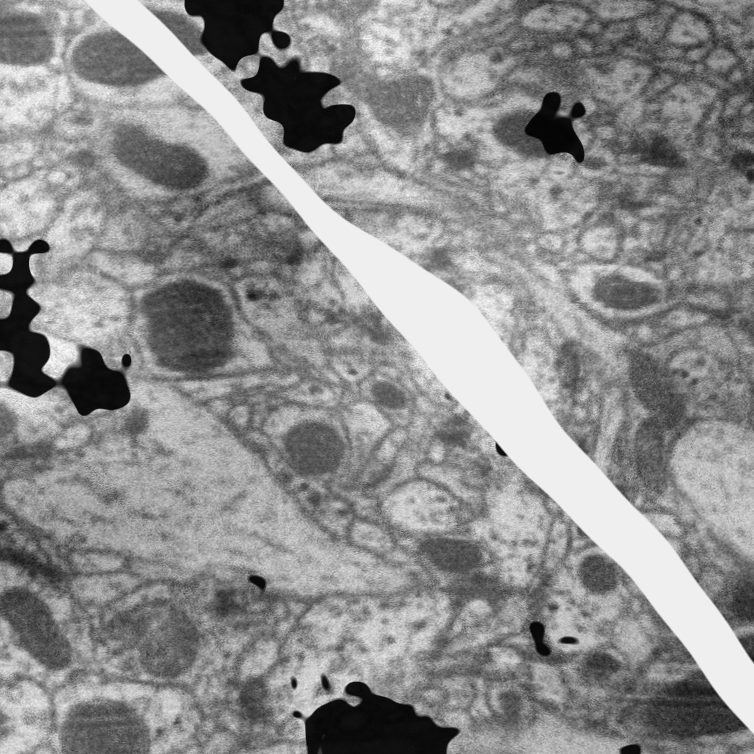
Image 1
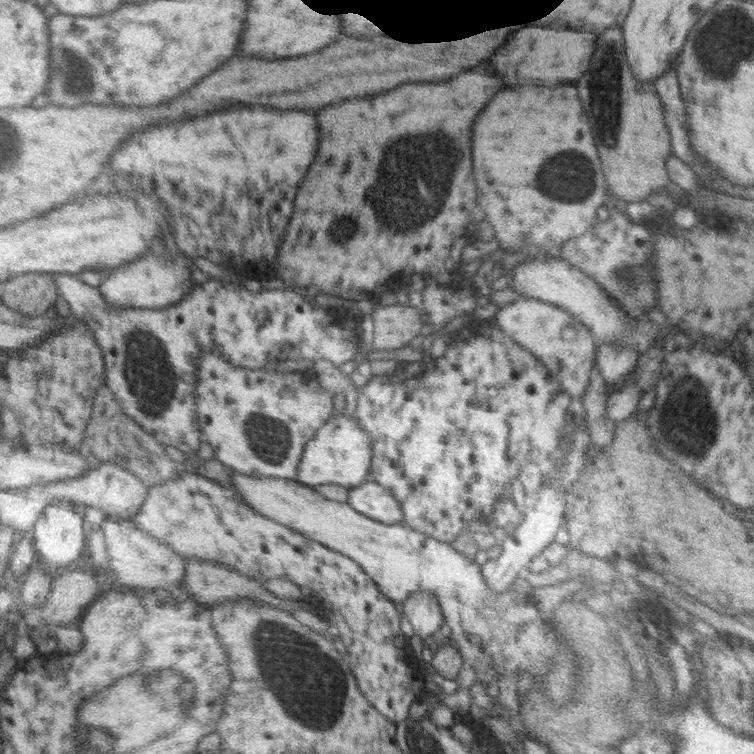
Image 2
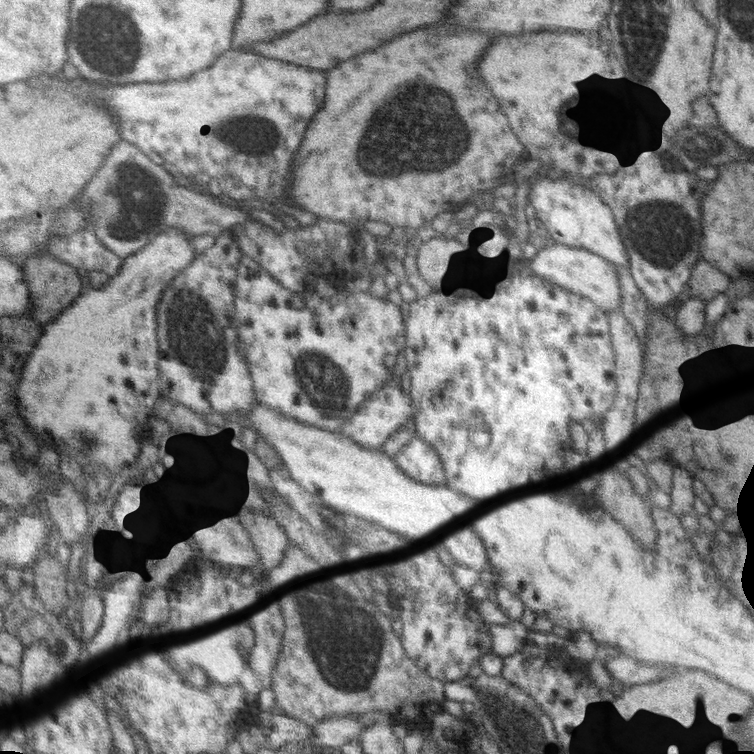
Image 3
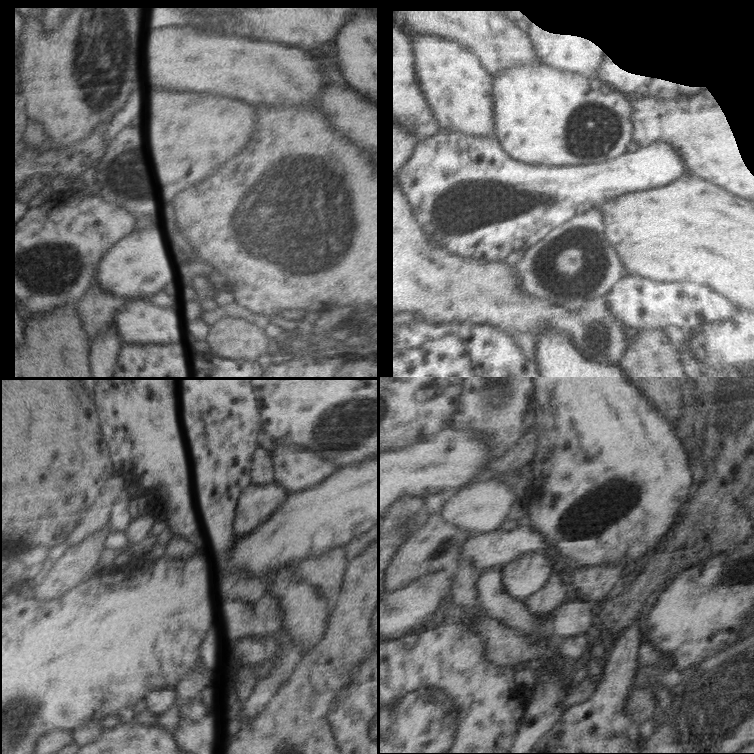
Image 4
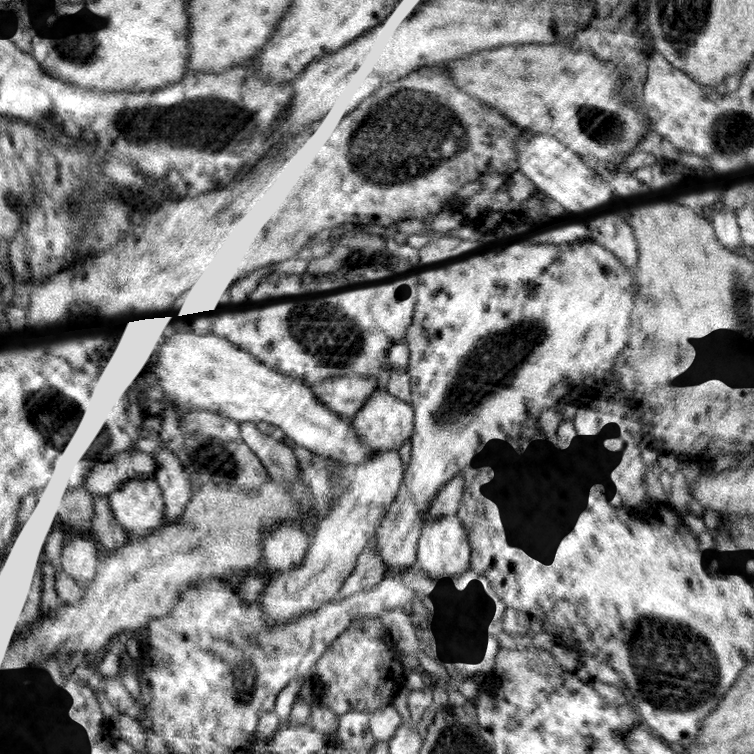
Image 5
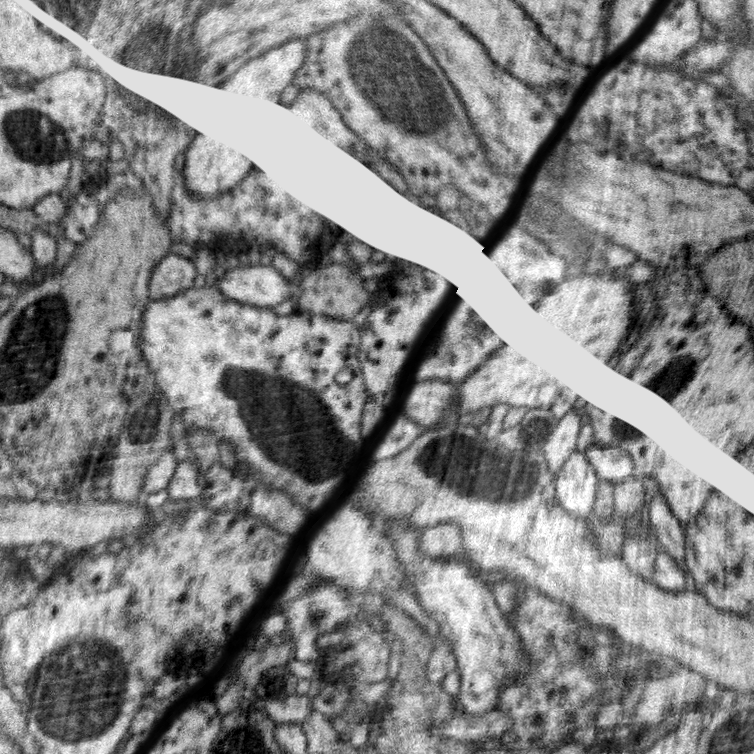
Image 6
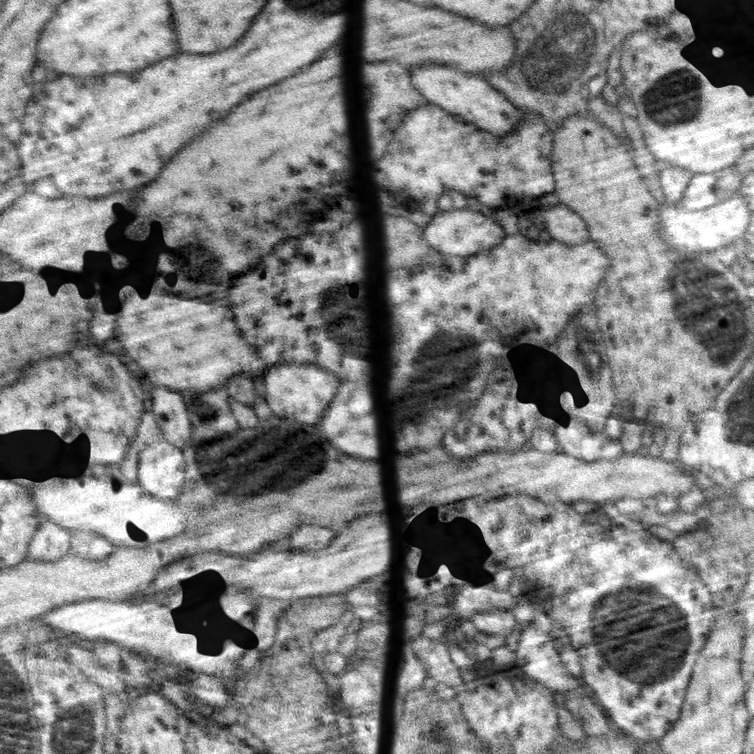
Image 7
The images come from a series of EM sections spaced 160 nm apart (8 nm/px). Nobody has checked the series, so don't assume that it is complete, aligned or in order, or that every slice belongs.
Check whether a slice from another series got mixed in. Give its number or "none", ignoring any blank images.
1

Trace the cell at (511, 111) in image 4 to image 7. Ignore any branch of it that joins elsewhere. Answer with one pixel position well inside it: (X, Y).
(117, 26)

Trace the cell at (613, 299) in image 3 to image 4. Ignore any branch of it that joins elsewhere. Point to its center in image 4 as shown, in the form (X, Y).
(143, 322)

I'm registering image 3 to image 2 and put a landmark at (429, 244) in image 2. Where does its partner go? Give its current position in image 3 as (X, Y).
(473, 175)

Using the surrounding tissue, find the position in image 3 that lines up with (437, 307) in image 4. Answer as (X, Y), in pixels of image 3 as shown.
(262, 232)

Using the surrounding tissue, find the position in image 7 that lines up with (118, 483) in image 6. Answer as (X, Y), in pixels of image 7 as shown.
(606, 443)

